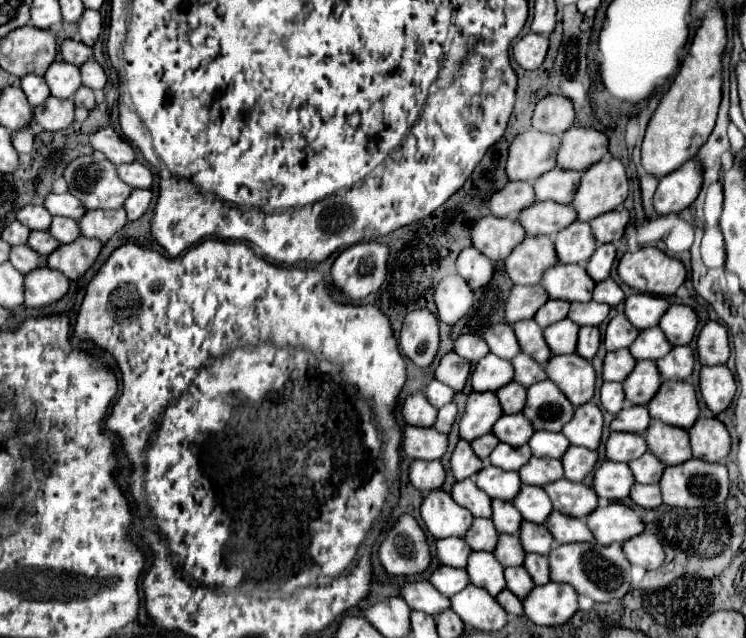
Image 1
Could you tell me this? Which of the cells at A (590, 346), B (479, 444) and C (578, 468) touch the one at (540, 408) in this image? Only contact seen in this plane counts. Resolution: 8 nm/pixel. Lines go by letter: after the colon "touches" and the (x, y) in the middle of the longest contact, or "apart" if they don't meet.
A: apart
B: apart
C: apart

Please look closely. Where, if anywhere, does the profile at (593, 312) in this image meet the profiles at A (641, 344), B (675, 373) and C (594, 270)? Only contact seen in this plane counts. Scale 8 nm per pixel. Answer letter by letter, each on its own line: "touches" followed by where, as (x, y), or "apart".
A: apart
B: apart
C: apart

